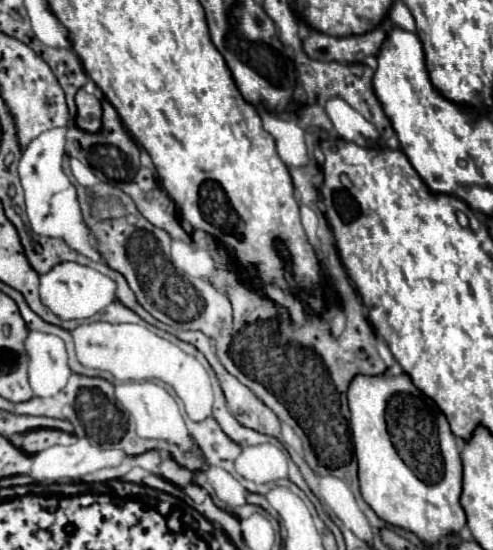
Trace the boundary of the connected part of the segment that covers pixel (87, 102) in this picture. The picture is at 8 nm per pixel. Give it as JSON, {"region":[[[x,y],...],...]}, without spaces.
{"region":[[[78,90],[76,94],[76,106],[78,106],[78,116],[82,120],[100,120],[102,116],[102,106],[100,100],[92,94],[88,94],[86,90]]]}

